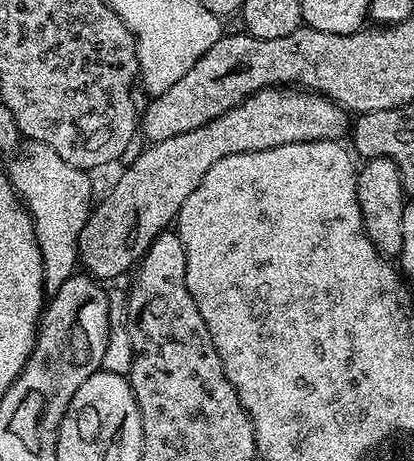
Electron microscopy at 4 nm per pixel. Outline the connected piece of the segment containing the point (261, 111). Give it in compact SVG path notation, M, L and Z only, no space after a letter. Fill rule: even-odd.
M269 86L248 96L216 120L200 128L192 128L192 132L184 132L180 136L172 136L163 142L147 145L147 150L115 180L114 187L103 196L102 203L91 214L89 211L85 215L82 231L78 237L78 257L81 269L90 277L99 280L118 278L126 273L129 275L136 264L142 261L150 242L156 240L156 236L177 219L184 200L188 200L188 196L196 192L200 180L208 176L208 168L212 168L216 160L224 156L260 152L297 142L338 142L345 134L347 137L351 126L351 115L322 94L307 92L292 86Z

